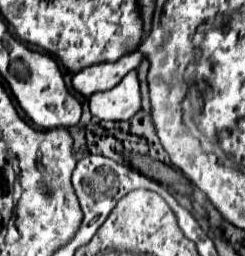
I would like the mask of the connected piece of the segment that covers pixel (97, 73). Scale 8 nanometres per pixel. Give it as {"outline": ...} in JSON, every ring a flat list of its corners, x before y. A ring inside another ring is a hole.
{"outline":[[135,50,117,62,105,62,105,64,89,66,89,68,85,68,73,76,73,88,77,92,81,92,83,96,111,90,113,86,119,84,119,80,123,80,123,76,127,72,137,70,141,60,143,60,143,54,139,50]]}

